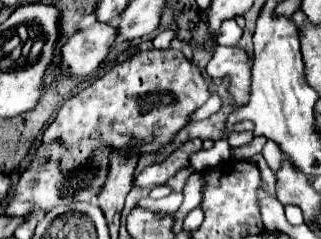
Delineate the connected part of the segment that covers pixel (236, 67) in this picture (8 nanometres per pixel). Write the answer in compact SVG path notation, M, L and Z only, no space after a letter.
M216 46L212 60L206 68L210 78L230 76L230 92L238 104L246 104L250 98L250 64L242 48Z

